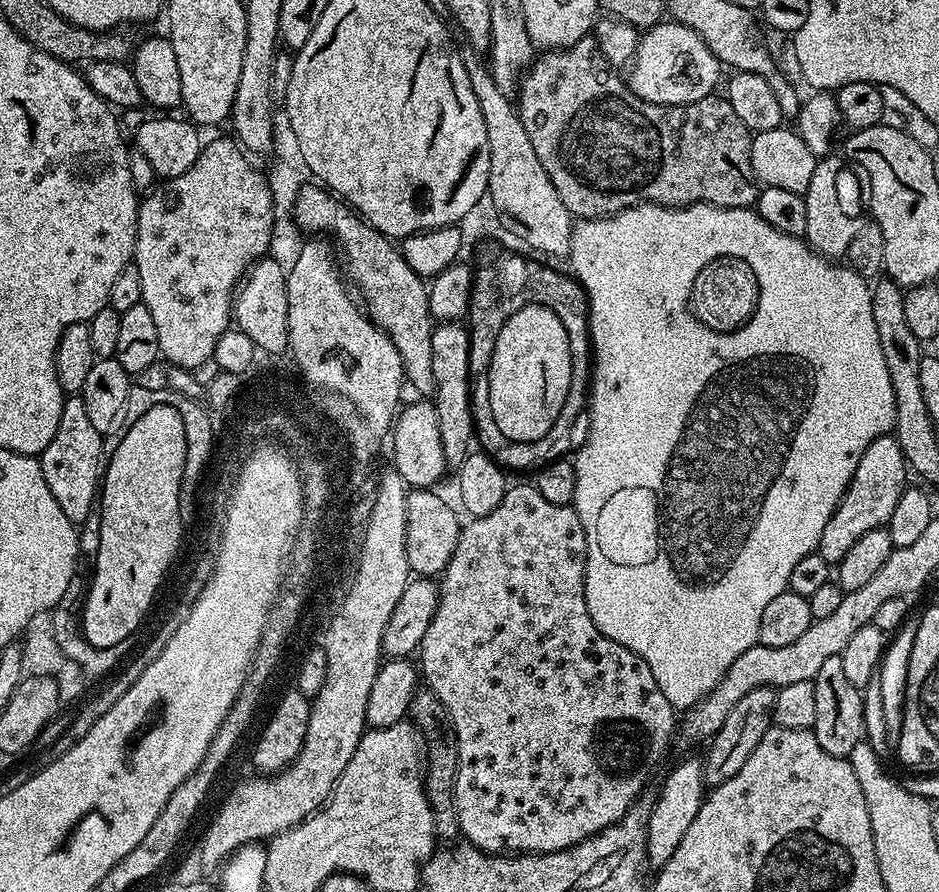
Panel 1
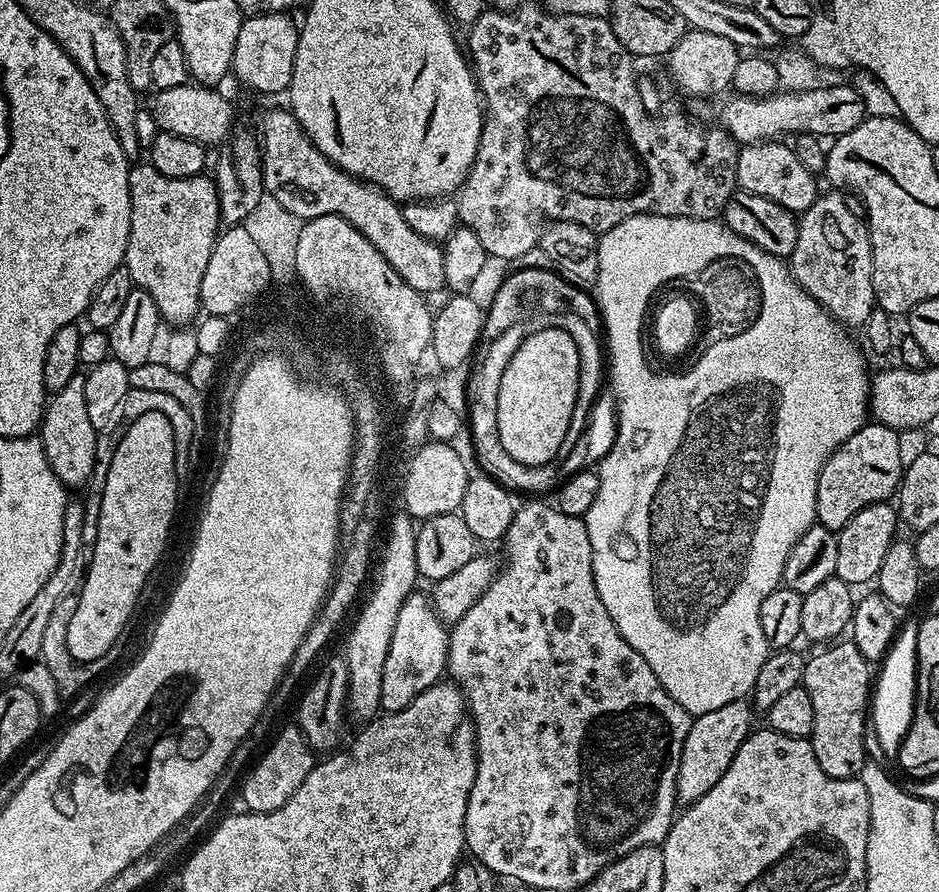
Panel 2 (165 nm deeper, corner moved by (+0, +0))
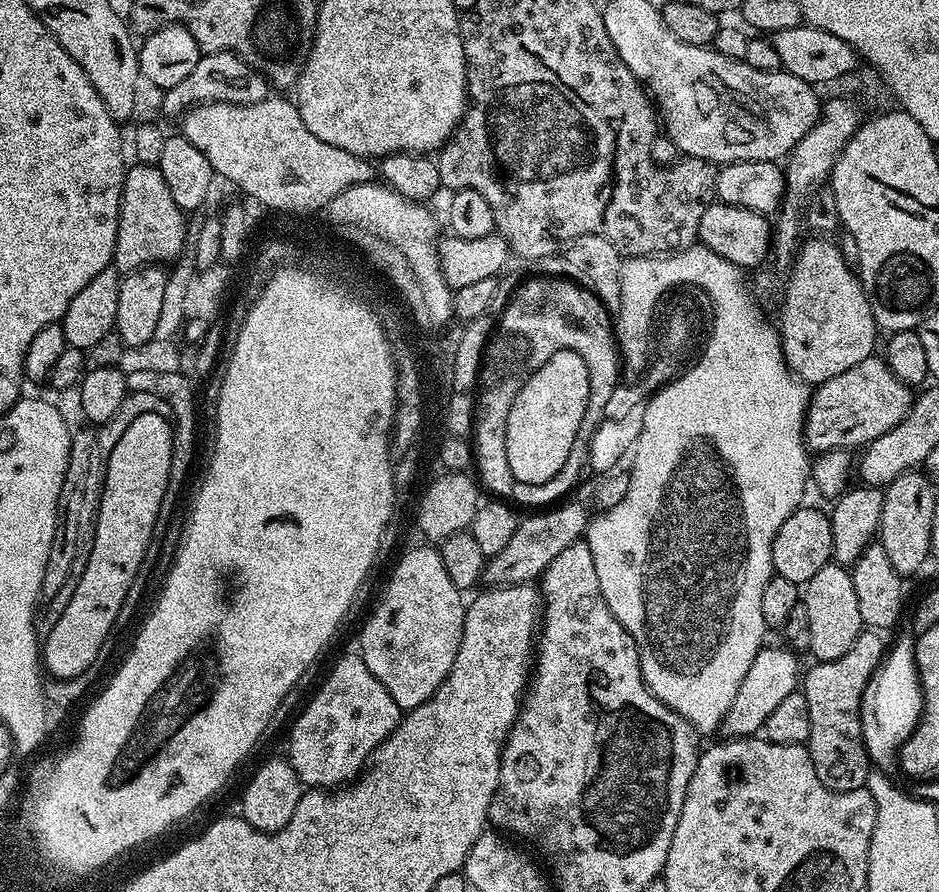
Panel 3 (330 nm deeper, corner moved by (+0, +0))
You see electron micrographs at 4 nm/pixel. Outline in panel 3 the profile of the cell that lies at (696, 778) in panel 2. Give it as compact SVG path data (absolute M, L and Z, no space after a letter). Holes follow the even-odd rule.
M765 646L750 662L750 670L746 670L746 678L742 678L742 686L738 686L738 694L734 694L734 702L730 702L730 710L726 710L722 732L728 738L752 738L763 729L766 718L770 718L770 710L774 710L791 692L797 691L802 680L802 667L797 653L787 646L771 648Z

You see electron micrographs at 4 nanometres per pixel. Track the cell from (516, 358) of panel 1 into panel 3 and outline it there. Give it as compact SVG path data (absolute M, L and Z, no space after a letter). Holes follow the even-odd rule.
M560 350L558 354L554 354L554 358L550 358L540 369L529 376L524 381L522 390L518 390L518 394L512 397L512 405L510 406L509 420L506 422L506 462L510 462L510 474L516 484L545 484L550 482L550 478L554 478L554 474L558 474L558 470L562 470L562 466L566 466L566 458L570 458L572 447L574 446L574 438L580 429L582 422L582 414L586 414L586 406L590 398L590 376L588 375L588 367L584 361L584 357L580 356L574 350Z

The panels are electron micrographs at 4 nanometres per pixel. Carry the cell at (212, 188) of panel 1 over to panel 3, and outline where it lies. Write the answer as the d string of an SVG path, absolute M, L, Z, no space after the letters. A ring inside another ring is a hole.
M133 163L131 167L125 171L124 174L124 189L120 195L120 217L118 218L118 238L116 239L116 254L114 257L114 267L117 272L127 274L129 272L136 272L139 268L146 268L149 266L164 266L167 265L167 260L172 260L184 248L184 239L188 236L188 228L184 225L186 220L186 213L178 206L178 202L174 202L174 197L170 194L170 186L166 186L166 178L162 178L160 169L154 165L146 165L141 163Z

